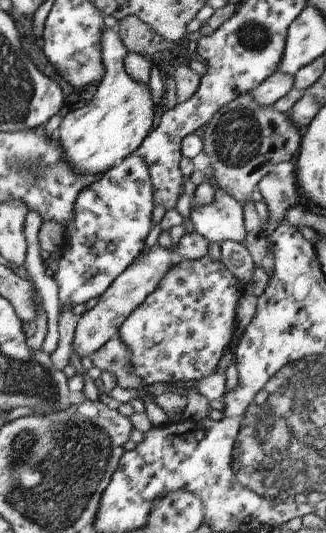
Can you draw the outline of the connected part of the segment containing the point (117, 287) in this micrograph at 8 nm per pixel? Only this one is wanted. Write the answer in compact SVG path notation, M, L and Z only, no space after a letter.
M154 244L145 256L137 256L120 275L113 279L101 296L98 296L96 304L77 318L72 338L72 350L75 354L80 359L88 357L111 337L117 336L121 323L141 304L142 300L145 300L171 265L169 249L161 248L157 244Z

